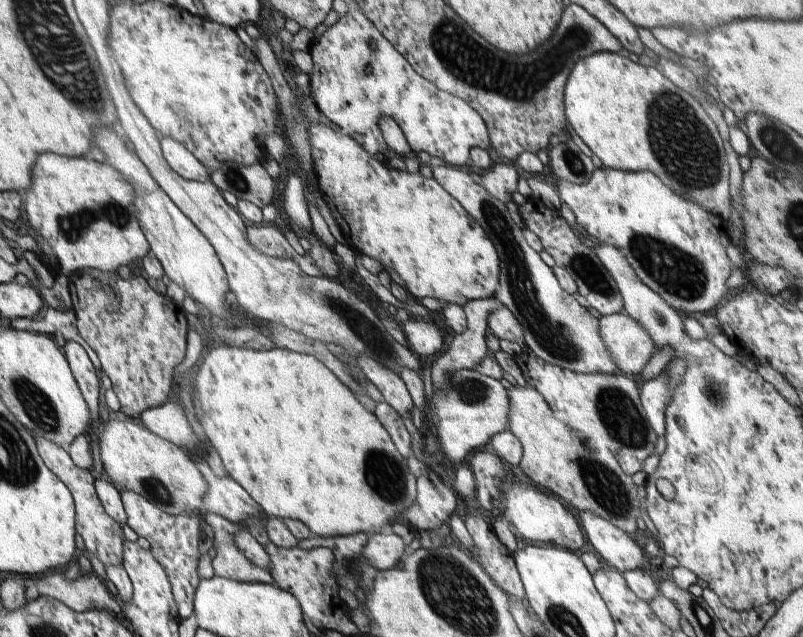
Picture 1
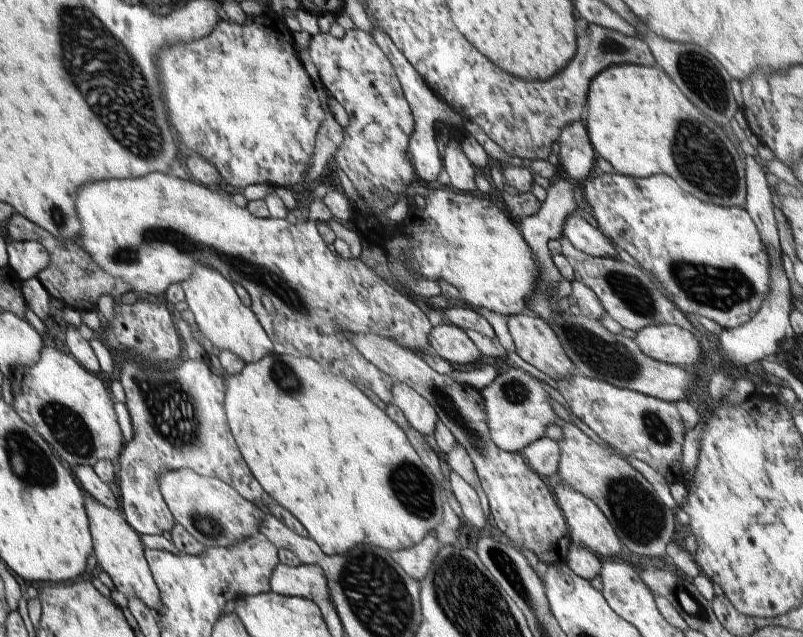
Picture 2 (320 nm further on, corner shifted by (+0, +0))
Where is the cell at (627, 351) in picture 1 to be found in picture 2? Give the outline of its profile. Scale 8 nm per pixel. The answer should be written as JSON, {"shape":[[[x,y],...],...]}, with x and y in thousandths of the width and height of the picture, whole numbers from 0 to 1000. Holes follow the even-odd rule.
{"shape":[[[809,510],[802,513],[800,518],[793,520],[793,529],[790,534],[802,551],[802,556],[826,570],[861,579],[863,571],[875,567],[872,535],[869,535],[864,521],[842,510]]]}

